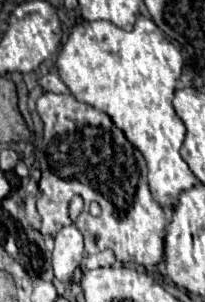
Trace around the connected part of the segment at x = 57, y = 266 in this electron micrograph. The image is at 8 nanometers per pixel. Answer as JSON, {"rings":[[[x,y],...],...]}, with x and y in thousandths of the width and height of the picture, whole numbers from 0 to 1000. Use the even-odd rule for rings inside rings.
{"rings":[[[307,748],[268,781],[259,901],[298,934],[337,934],[405,854],[405,781],[376,748]]]}

